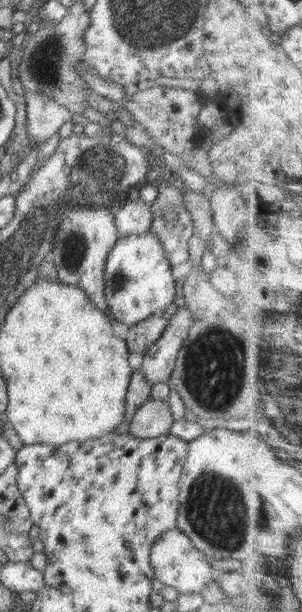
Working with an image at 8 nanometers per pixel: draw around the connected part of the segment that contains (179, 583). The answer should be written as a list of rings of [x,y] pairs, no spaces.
[[[179,528],[162,533],[151,546],[150,564],[154,570],[154,579],[159,579],[163,585],[173,587],[179,594],[201,593],[208,583],[217,579],[225,579],[216,573],[211,566],[209,557],[196,547]]]

